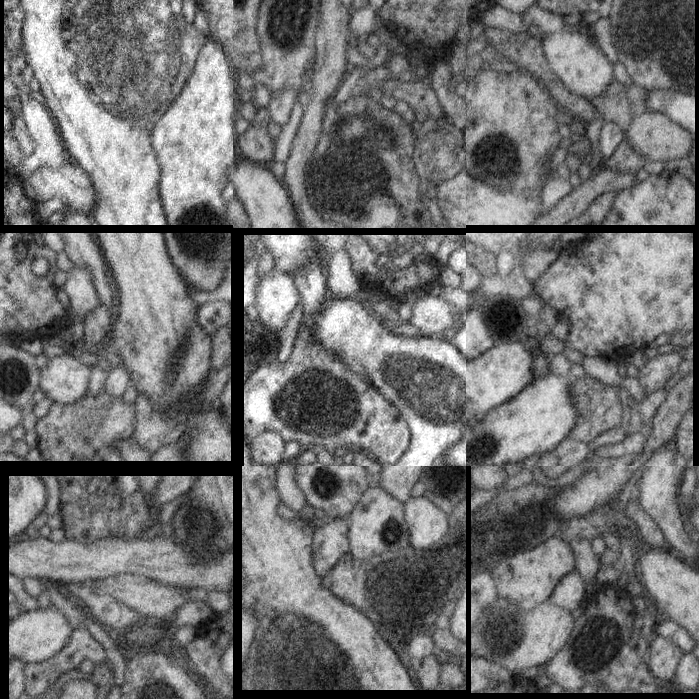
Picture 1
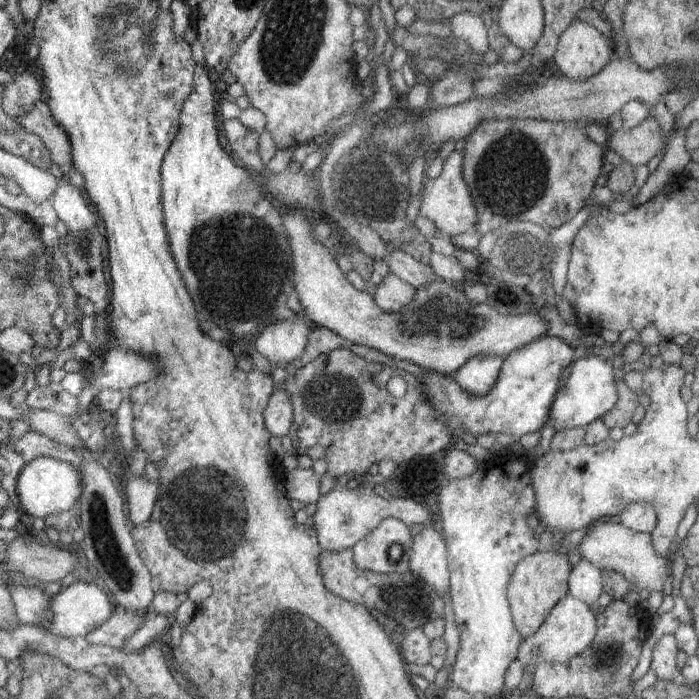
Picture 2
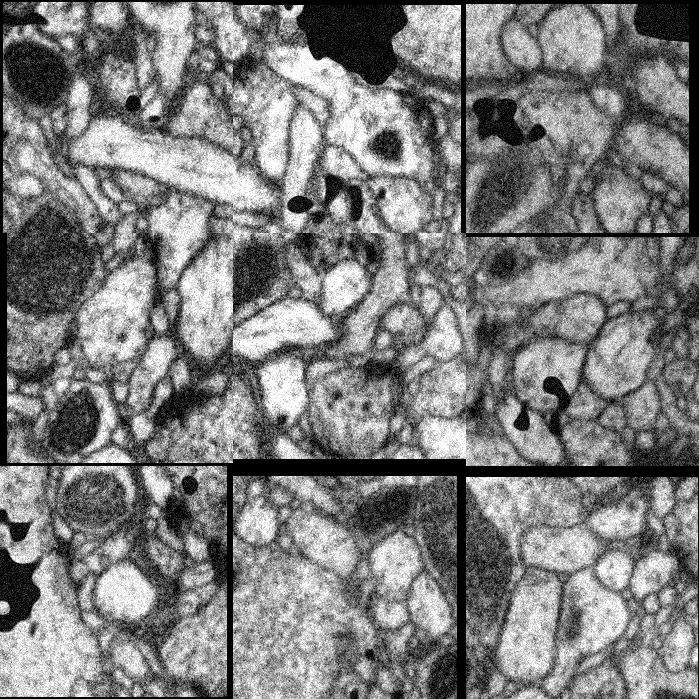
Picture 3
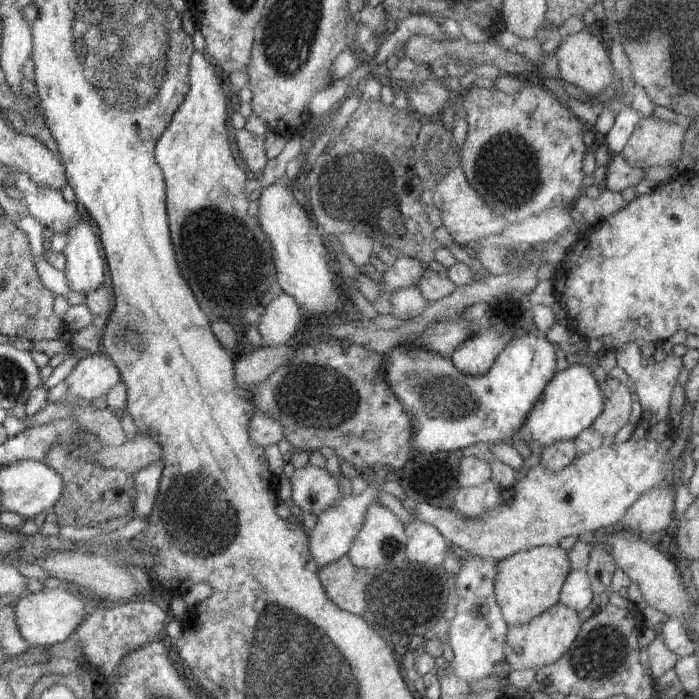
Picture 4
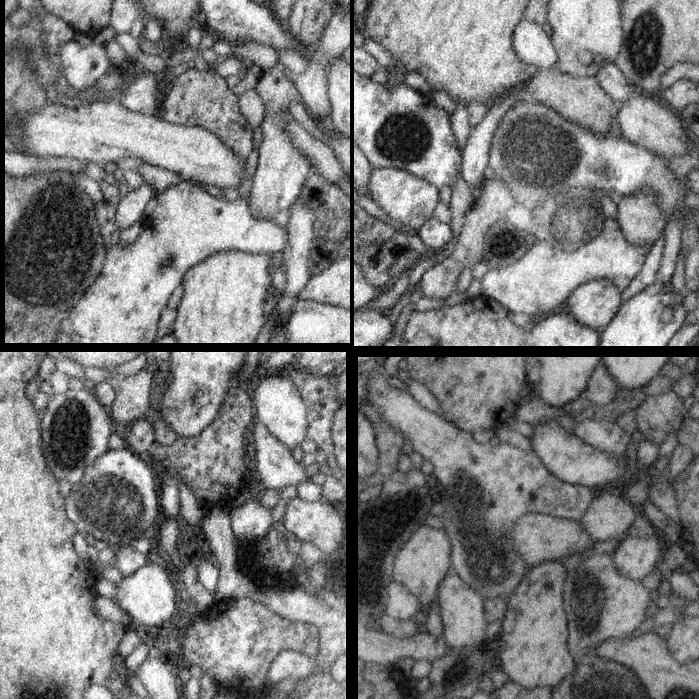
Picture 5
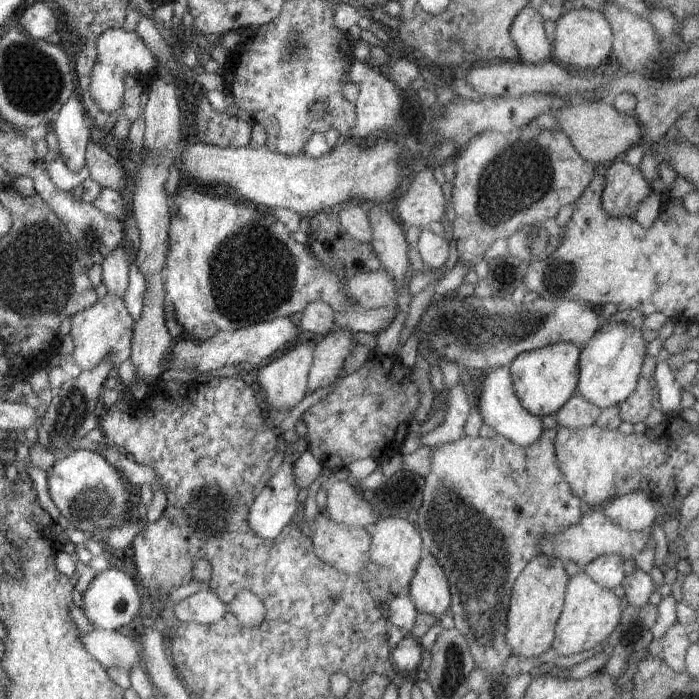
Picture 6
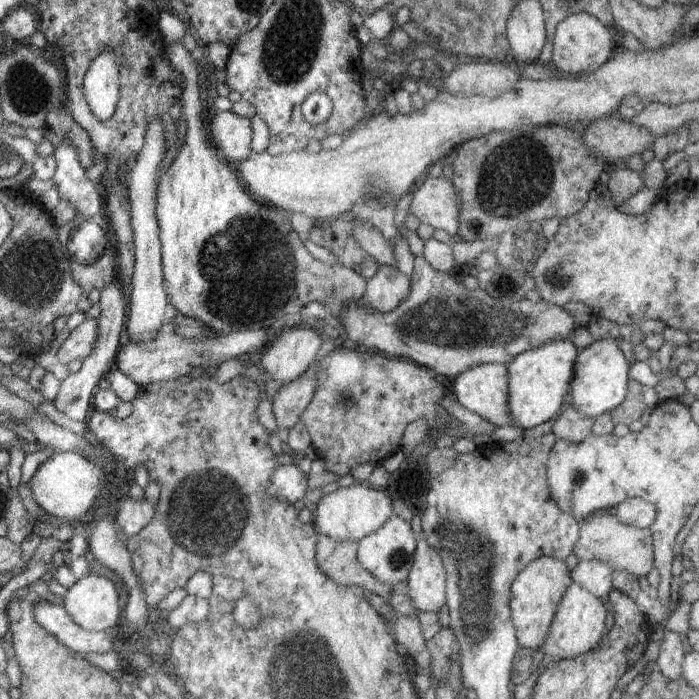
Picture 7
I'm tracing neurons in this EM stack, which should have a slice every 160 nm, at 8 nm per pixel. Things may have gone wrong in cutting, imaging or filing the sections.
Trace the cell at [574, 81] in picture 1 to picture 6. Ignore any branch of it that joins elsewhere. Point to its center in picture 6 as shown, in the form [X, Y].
[583, 39]

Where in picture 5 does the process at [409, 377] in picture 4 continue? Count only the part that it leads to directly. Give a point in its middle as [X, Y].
[558, 370]

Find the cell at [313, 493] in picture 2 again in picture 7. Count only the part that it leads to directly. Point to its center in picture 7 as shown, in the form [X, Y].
[290, 483]

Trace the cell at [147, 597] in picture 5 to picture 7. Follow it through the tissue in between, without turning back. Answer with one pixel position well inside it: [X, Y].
[93, 602]

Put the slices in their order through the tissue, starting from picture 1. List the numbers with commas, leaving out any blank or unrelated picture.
1, 4, 2, 7, 6, 3, 5

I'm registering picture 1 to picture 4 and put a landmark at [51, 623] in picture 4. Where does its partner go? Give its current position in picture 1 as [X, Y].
[60, 633]

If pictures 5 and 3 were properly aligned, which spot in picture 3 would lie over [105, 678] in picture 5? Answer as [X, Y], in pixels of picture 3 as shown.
[102, 673]

